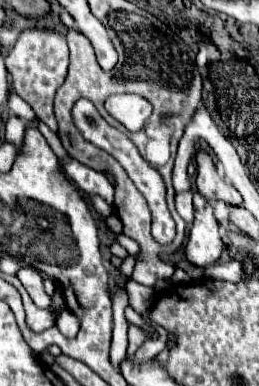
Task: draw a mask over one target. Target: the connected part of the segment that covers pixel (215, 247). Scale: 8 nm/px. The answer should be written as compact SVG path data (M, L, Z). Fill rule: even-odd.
M195 192L193 204L195 204L195 222L187 236L183 260L195 268L205 268L221 256L223 242L219 234L219 224L213 216L213 206L199 192Z

